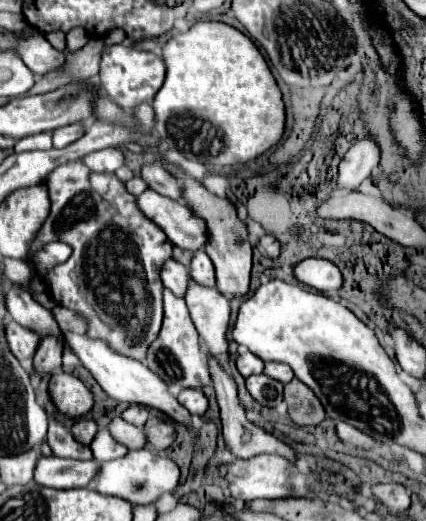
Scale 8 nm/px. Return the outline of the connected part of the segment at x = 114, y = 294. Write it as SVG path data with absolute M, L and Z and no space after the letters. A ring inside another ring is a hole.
M80 160L76 164L64 164L64 168L56 168L56 172L52 172L52 176L48 176L48 194L50 194L50 214L48 214L48 220L44 222L44 228L40 230L40 240L36 242L36 248L32 248L32 252L36 252L40 246L48 244L48 242L54 242L54 240L60 240L60 242L66 242L68 246L72 246L72 256L64 262L64 264L58 264L54 270L48 272L46 276L46 284L50 288L50 294L52 298L62 304L62 306L68 306L72 310L78 310L80 314L88 316L88 322L92 324L92 336L102 336L102 340L108 340L108 344L112 344L112 348L116 348L116 352L124 352L126 356L132 356L136 360L144 360L146 356L146 350L148 350L148 344L152 344L152 340L156 340L158 332L160 332L160 324L162 324L162 280L160 280L160 268L164 264L164 260L172 258L172 242L168 240L168 236L164 236L164 230L158 228L156 224L152 224L152 220L148 220L136 206L136 198L132 194L128 194L124 190L124 184L114 176L114 174L96 174L96 172L88 172L88 168L84 168L84 164L80 164ZM56 192L60 192L62 196L56 198ZM100 192L122 192L122 208L114 206L112 202L108 202Z

